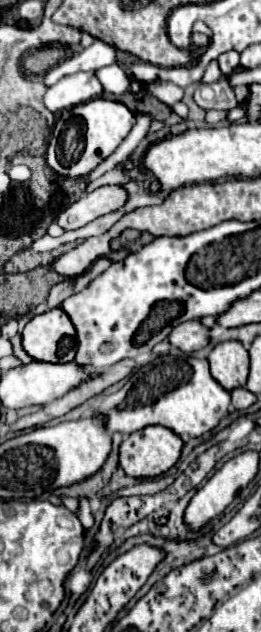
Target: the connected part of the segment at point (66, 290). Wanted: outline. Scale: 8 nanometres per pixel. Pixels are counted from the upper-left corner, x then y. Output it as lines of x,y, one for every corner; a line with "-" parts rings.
64,279
62,283
54,285
52,291
50,291
50,297
48,297
48,309
54,309
54,307
62,305
62,301
72,295
72,291
74,291
72,285
74,285
74,279

